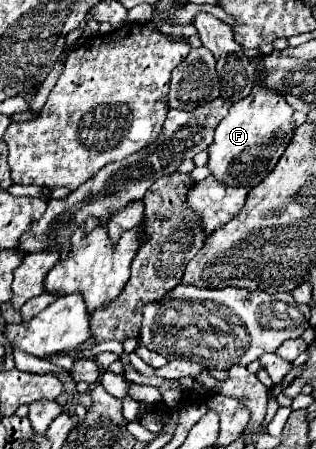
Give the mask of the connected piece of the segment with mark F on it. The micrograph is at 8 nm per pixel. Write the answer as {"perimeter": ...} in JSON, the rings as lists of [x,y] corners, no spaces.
{"perimeter":[[[261,80],[255,82],[253,92],[245,102],[235,102],[229,114],[215,130],[215,142],[209,146],[211,174],[227,186],[257,186],[279,162],[287,144],[295,132],[293,108],[285,102],[283,94],[275,88],[267,88]]]}

